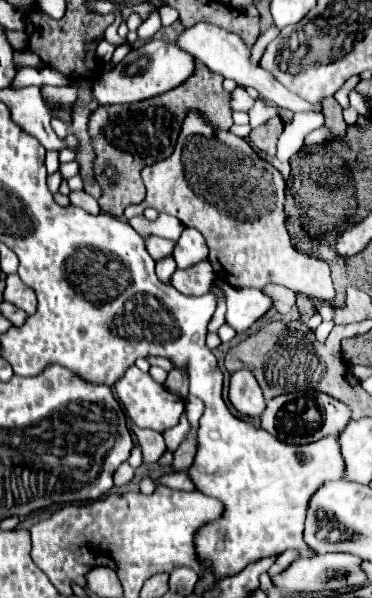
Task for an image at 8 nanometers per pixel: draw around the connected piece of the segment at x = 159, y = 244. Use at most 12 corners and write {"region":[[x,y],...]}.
{"region":[[145,238],[147,252],[153,260],[171,256],[175,242],[159,238]]}

